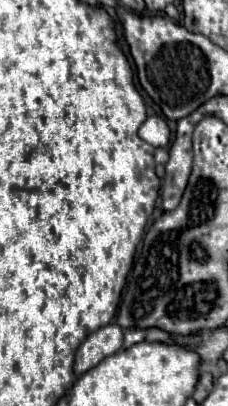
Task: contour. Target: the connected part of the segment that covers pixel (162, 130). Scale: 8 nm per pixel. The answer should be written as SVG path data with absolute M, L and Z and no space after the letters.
M150 116L138 130L138 136L152 144L152 146L168 146L170 142L170 128L160 116Z

